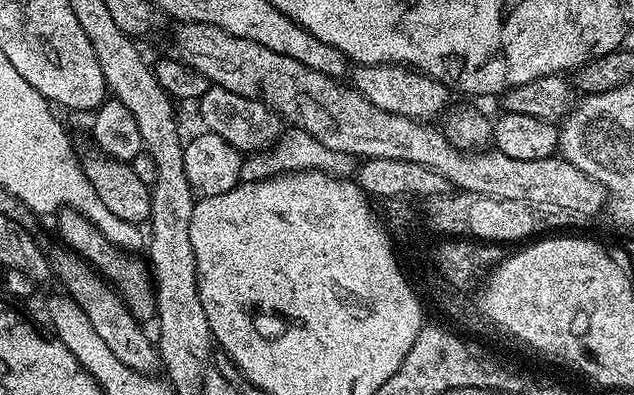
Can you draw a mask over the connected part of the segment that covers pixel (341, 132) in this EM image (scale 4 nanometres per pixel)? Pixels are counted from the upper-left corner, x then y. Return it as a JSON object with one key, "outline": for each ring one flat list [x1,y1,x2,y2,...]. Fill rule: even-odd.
{"outline":[[180,23,172,35,172,47,175,58,188,63,198,73,202,73,209,84,228,89,246,98,258,99,276,112,285,124,300,128,311,137,316,137,331,149,343,151,365,159,393,159,394,161,414,161,418,165,426,165,446,177,446,181,457,192,467,193,473,197,486,199,505,199,527,203,536,209,551,209,555,212,564,211,570,217,576,215,596,215,606,207,606,192,594,177,586,177,582,169,570,165,562,157,539,159,538,161,517,161,515,157,506,157,506,153,495,149,477,149,463,151,450,145,448,136,439,126,410,117,402,117,398,113,386,113,386,109,378,109,365,95,347,82,332,79,328,75,318,73,302,61,294,57,286,57,282,53,274,53,274,49,266,49,266,45,258,45,258,41,246,41,246,37,234,37,226,33,226,29,218,29,218,25,205,23]]}

